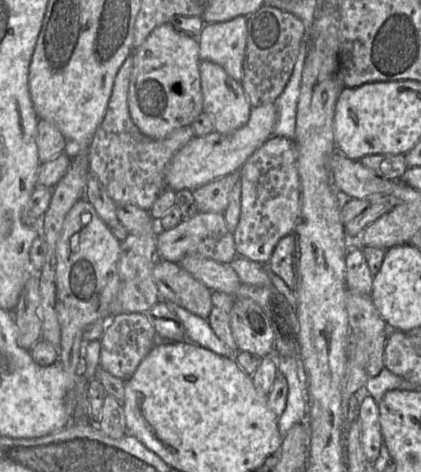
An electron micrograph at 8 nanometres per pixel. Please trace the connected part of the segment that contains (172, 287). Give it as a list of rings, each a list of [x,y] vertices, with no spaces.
[[[158,258],[153,279],[161,300],[173,302],[207,320],[212,310],[212,290],[195,279],[178,263]]]

